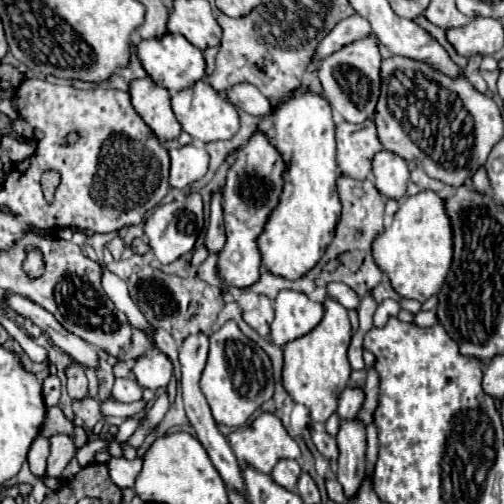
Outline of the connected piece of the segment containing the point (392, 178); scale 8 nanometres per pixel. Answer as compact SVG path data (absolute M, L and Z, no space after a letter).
M383 149L373 159L373 175L375 187L381 195L395 201L401 201L405 197L409 181L409 169L405 159Z

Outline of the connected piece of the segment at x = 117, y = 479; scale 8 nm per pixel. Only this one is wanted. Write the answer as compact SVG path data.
M137 457L135 461L127 461L127 459L111 459L109 461L109 473L111 473L111 479L115 485L119 485L121 489L125 487L133 487L135 485L135 479L141 471L141 459L143 457Z

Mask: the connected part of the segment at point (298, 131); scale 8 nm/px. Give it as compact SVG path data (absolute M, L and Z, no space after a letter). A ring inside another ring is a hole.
M309 89L295 95L275 111L267 137L285 161L285 175L281 199L269 213L269 219L257 237L257 247L261 251L263 269L277 277L297 281L321 259L327 245L333 241L333 231L341 215L335 187L335 125L329 101Z

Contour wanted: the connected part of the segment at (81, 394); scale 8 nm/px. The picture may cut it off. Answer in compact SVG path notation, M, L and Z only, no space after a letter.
M79 365L67 367L67 393L73 401L81 401L88 394L88 379Z

